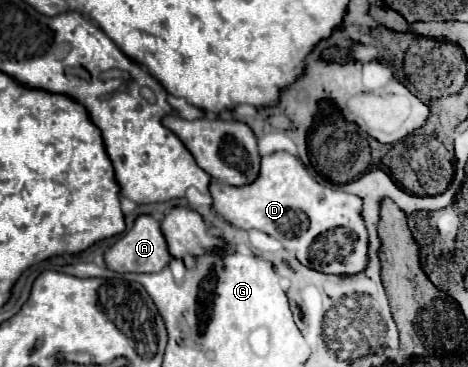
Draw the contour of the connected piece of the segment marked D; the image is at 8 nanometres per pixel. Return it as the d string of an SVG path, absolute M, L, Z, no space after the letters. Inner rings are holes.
M289 152L261 158L261 174L251 186L227 186L211 182L213 208L233 226L261 230L277 238L295 258L311 270L335 276L355 276L367 270L369 232L361 216L363 200L355 194L319 184ZM351 248L351 250L349 250Z

